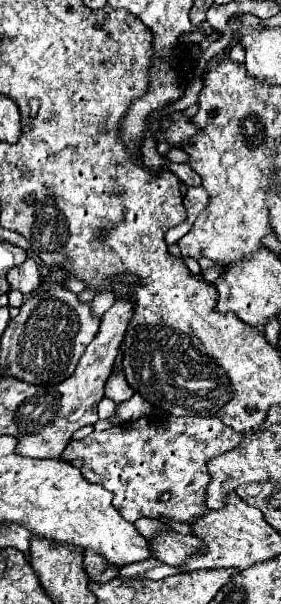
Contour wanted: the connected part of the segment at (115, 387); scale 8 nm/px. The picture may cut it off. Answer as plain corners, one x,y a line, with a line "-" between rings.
118,372
116,376
112,376
108,382
106,382
106,388
104,388
104,396
114,400
116,404
122,404
126,402
128,398
132,398
134,390
128,386
126,378
124,378
124,372

